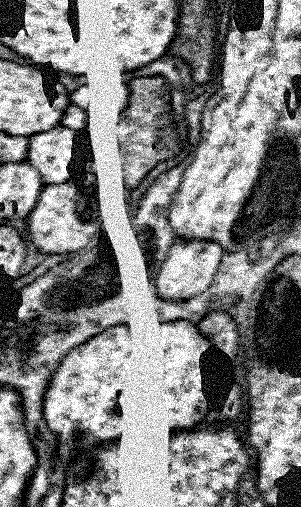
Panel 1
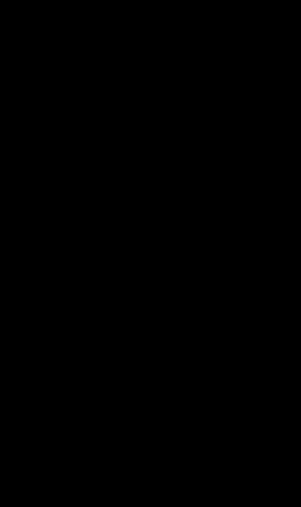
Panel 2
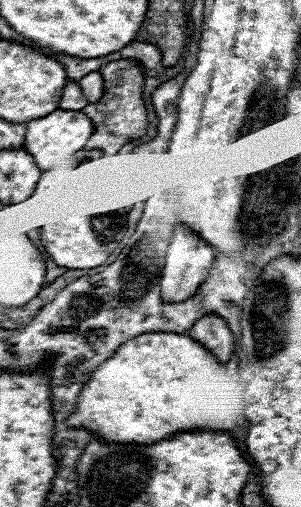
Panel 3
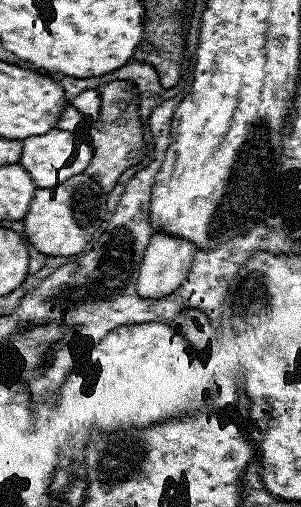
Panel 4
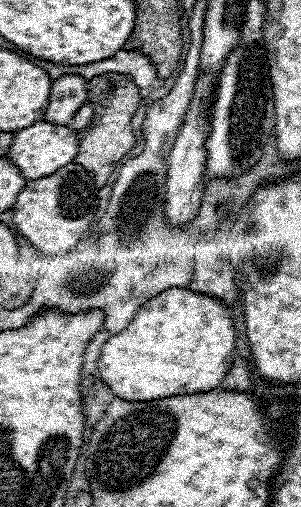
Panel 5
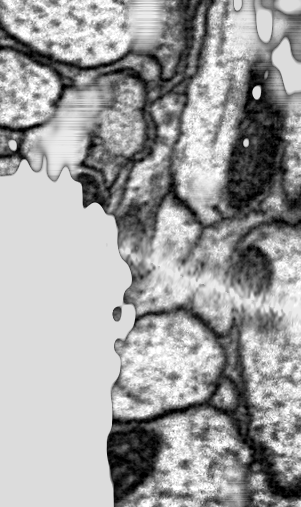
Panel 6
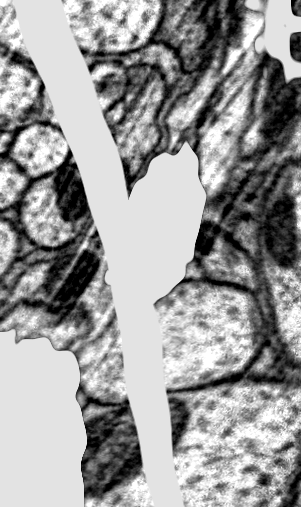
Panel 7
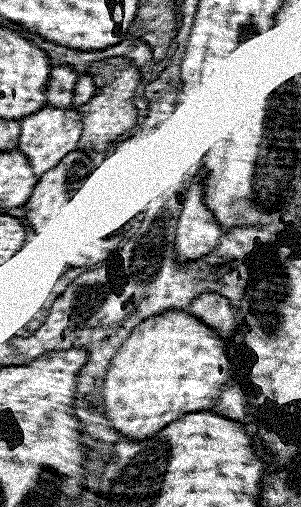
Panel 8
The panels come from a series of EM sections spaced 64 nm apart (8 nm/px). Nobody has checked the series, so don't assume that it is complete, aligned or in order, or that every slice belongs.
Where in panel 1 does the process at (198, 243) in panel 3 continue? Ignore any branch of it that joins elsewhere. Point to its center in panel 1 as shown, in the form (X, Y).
(189, 269)

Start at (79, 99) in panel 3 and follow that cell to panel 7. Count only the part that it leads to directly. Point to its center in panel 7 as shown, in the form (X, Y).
(106, 83)

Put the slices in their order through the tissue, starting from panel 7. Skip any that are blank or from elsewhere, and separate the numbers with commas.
7, 5, 8, 6, 3, 4, 1

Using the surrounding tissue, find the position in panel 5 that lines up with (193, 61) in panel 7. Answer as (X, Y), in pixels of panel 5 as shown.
(168, 67)

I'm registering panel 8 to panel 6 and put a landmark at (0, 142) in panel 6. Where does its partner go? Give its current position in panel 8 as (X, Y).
(0, 136)

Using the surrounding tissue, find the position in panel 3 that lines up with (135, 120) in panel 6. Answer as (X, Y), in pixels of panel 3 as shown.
(135, 105)

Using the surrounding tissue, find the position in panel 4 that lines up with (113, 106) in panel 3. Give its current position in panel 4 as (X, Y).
(110, 128)

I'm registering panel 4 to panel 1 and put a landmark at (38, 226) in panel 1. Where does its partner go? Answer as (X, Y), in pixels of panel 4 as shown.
(38, 229)

